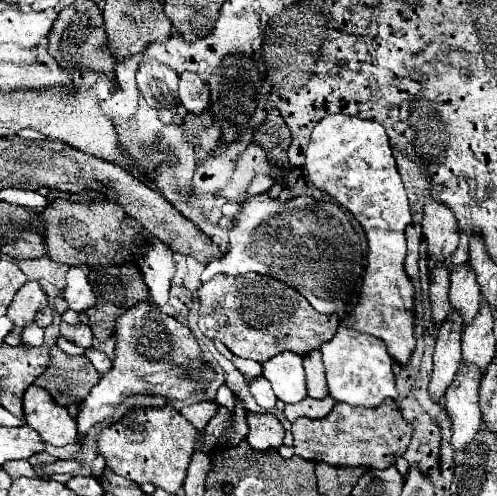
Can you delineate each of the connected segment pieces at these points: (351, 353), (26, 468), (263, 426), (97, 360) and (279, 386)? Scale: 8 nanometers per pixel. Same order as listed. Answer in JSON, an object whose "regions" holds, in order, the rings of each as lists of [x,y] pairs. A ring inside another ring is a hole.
{"regions":[[[[339,324],[337,334],[331,340],[323,342],[321,350],[323,350],[327,388],[333,400],[347,402],[353,406],[375,408],[385,398],[397,398],[395,376],[391,370],[391,356],[387,354],[385,344],[379,338],[371,334],[361,334],[357,330]]],[[[15,460],[15,462],[5,462],[3,464],[3,468],[13,476],[13,480],[15,478],[19,478],[19,476],[29,476],[29,478],[39,478],[39,474],[35,472],[35,468],[27,462],[27,460]]],[[[249,412],[245,416],[245,420],[249,426],[247,442],[251,444],[251,448],[269,450],[269,448],[281,448],[283,446],[285,428],[275,414],[271,414],[271,412],[265,412],[265,414]]],[[[91,348],[91,350],[87,352],[87,358],[93,362],[93,366],[95,366],[97,372],[107,372],[107,370],[111,368],[111,360],[109,360],[109,356],[103,354],[103,352],[97,350],[97,348]]],[[[285,350],[263,364],[263,376],[273,386],[273,392],[285,404],[295,404],[307,398],[307,378],[303,370],[303,356],[291,350]]]]}

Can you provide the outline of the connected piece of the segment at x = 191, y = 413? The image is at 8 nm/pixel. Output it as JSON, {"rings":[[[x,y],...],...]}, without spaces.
{"rings":[[[205,400],[205,402],[197,402],[197,404],[181,408],[181,416],[187,418],[197,430],[203,430],[205,424],[207,424],[207,420],[211,416],[215,416],[215,412],[217,412],[215,400]]]}

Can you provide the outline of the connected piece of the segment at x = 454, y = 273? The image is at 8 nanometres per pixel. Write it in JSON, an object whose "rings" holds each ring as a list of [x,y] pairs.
{"rings":[[[459,266],[459,270],[451,270],[451,288],[449,288],[449,302],[455,312],[461,314],[463,322],[473,322],[475,314],[481,308],[481,294],[479,284],[475,282],[475,272],[471,266]]]}

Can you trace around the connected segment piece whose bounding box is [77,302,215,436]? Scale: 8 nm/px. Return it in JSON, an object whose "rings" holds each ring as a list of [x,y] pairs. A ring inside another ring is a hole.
{"rings":[[[137,302],[125,314],[115,320],[115,360],[113,368],[101,376],[87,400],[81,404],[77,416],[79,434],[83,436],[91,426],[113,416],[115,408],[131,396],[161,394],[169,400],[185,400],[209,386],[215,378],[215,370],[207,368],[201,358],[201,346],[193,332],[169,314],[163,314],[153,302]],[[191,364],[199,364],[193,368]]]}

